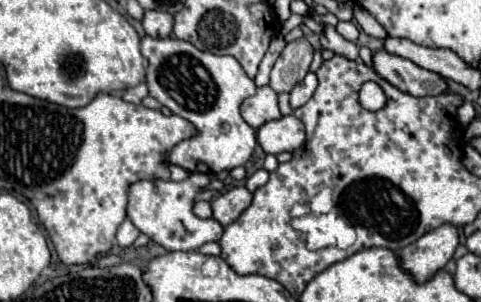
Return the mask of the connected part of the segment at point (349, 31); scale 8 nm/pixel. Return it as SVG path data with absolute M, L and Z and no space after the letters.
M340 21L340 35L348 41L358 41L358 29L352 21Z

